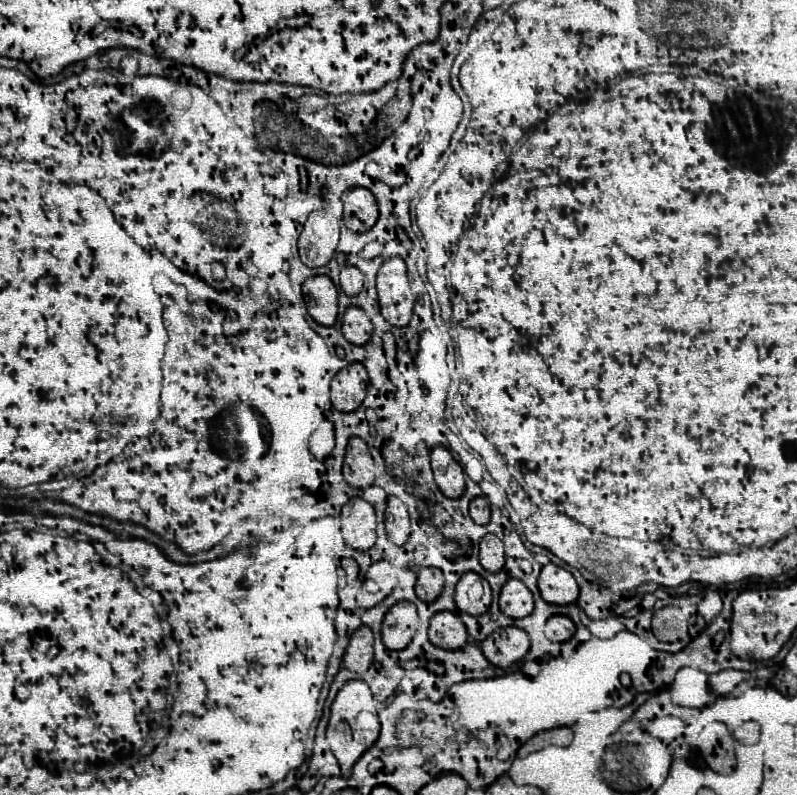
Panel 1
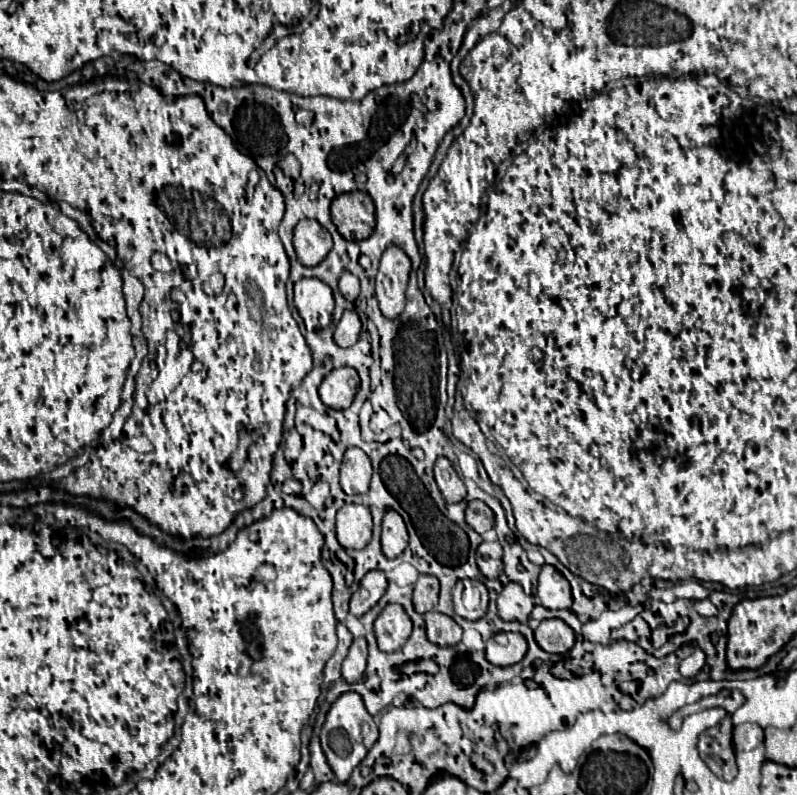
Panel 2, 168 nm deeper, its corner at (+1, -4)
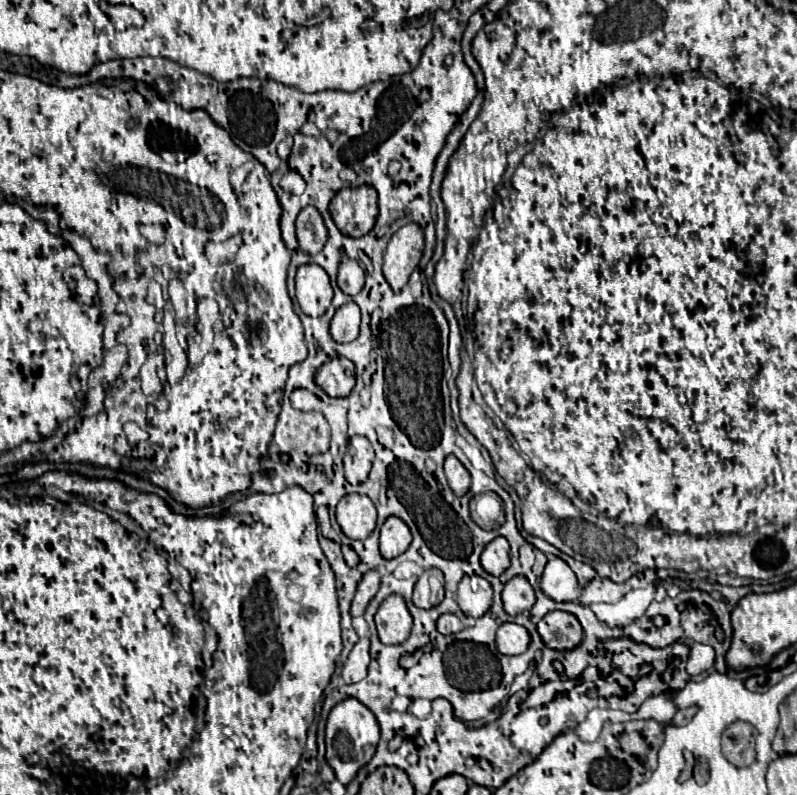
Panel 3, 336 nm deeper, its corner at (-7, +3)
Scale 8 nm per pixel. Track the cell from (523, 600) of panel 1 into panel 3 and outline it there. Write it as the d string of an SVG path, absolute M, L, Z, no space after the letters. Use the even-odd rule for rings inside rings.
M514 576L512 580L506 582L506 586L502 590L502 602L504 602L504 610L510 616L522 614L522 612L530 610L536 602L534 588L530 586L530 582L524 576Z

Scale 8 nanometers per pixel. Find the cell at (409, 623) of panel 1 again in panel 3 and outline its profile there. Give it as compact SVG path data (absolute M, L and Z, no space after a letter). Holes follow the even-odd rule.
M398 594L388 596L380 604L374 620L376 620L378 636L384 644L400 644L410 636L412 616L404 604L404 598Z

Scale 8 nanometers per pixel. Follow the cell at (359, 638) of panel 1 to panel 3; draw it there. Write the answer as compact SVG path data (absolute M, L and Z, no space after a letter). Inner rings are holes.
M360 638L356 642L356 646L352 648L348 660L344 662L344 670L342 670L342 678L346 684L354 684L354 682L360 682L362 678L366 678L366 670L370 664L368 648L370 648L368 638Z

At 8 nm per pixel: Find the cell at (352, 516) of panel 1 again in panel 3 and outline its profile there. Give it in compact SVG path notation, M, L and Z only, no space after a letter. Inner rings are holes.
M346 494L336 506L336 520L348 538L364 540L376 526L376 508L364 494Z

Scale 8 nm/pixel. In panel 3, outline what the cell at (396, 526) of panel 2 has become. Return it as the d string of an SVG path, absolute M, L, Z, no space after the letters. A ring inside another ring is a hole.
M388 518L380 528L380 554L386 560L400 556L412 542L408 526L400 518Z

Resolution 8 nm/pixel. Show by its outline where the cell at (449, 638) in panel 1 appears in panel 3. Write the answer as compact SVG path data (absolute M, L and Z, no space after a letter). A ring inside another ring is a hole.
M442 614L442 616L438 618L438 632L440 632L440 634L456 634L456 632L460 632L462 628L464 628L464 624L462 624L460 618L454 616L454 614Z

